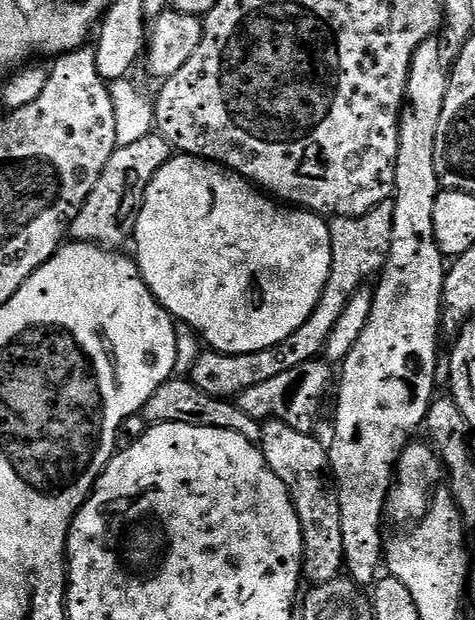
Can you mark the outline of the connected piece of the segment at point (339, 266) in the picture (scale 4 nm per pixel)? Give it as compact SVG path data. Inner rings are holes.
M388 199L377 204L368 214L363 216L335 216L329 221L330 241L332 242L332 270L328 274L328 282L320 294L320 302L312 310L312 314L284 342L262 352L249 352L228 356L224 352L205 350L194 360L188 379L204 394L212 397L236 398L248 386L256 383L256 375L262 364L278 364L274 366L293 366L307 364L309 360L321 357L326 351L326 343L340 318L344 314L344 306L356 294L358 288L373 281L386 265L392 242L392 226L394 225L394 202Z

